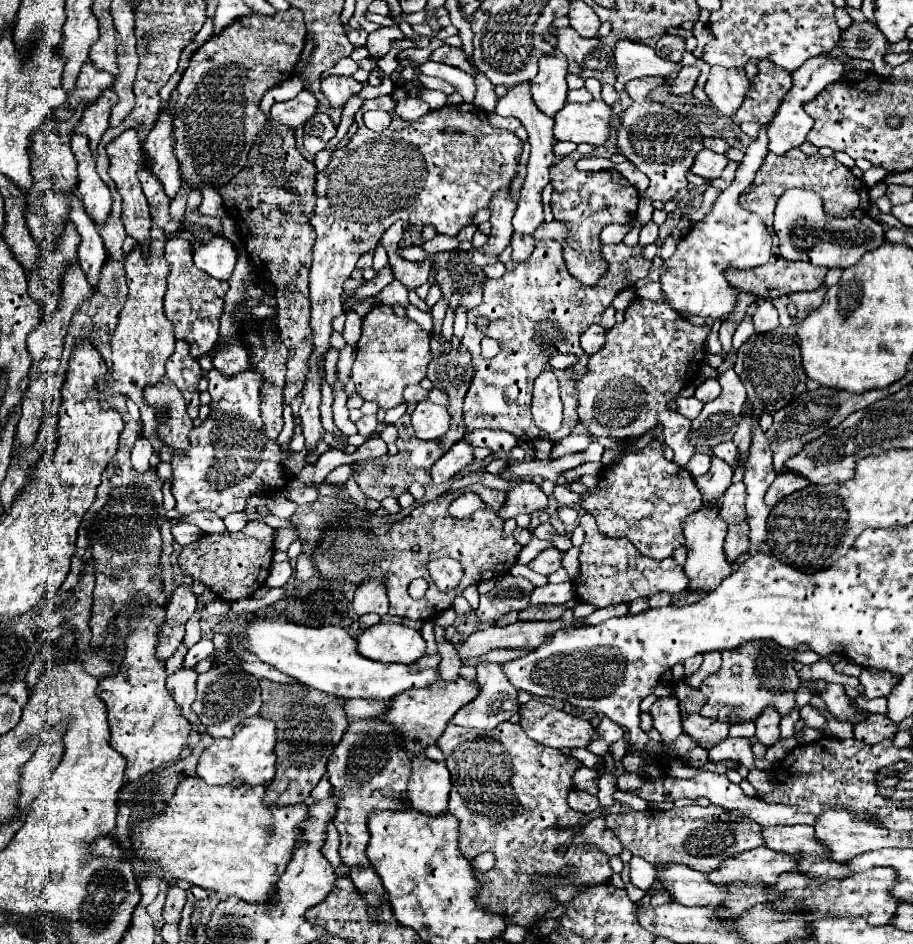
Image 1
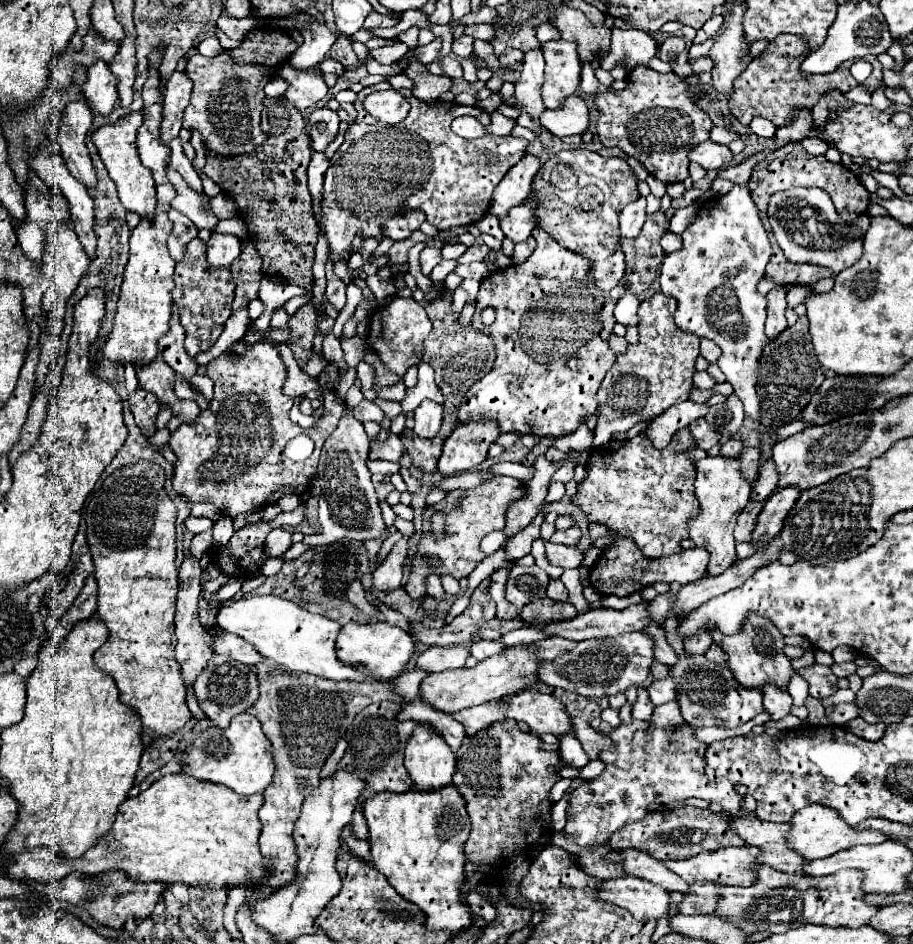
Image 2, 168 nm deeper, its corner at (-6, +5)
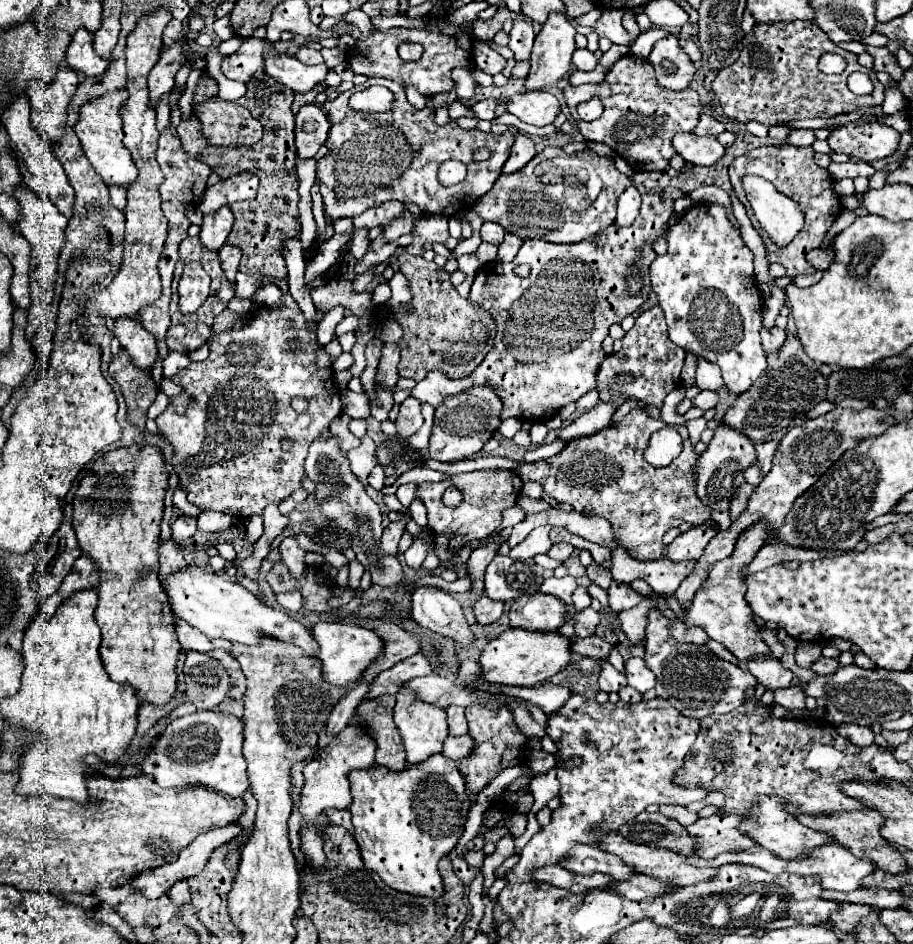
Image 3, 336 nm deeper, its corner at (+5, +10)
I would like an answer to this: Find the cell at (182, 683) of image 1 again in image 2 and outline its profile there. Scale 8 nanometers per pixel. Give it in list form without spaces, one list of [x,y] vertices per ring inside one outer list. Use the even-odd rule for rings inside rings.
[[[199,579],[181,583],[177,593],[175,659],[181,665],[185,687],[193,687],[197,675],[205,669],[207,661],[215,655],[215,651],[211,651],[211,643],[207,643],[207,631],[197,619],[199,593],[201,593]]]

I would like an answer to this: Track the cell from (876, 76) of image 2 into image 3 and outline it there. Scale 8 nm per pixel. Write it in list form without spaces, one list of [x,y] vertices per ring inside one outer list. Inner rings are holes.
[[[758,22],[750,34],[744,36],[744,50],[740,58],[720,70],[712,82],[712,90],[724,114],[738,122],[760,122],[764,126],[774,126],[786,120],[800,118],[832,118],[838,114],[850,114],[858,108],[878,106],[884,100],[884,86],[878,82],[876,72],[860,66],[856,54],[838,48],[814,22]],[[824,52],[842,54],[848,62],[846,70],[838,76],[822,74],[818,70],[818,58]],[[768,58],[772,70],[768,68]],[[852,72],[866,72],[874,84],[874,94],[856,96],[848,90],[846,78]]]

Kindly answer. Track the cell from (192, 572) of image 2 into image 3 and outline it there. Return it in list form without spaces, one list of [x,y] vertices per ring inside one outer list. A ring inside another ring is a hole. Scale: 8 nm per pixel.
[[[180,516],[172,524],[172,538],[174,542],[184,542],[196,534],[196,518],[194,516]]]

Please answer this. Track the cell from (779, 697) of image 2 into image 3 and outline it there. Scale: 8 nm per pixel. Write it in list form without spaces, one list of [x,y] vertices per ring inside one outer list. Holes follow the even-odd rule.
[[[768,654],[768,658],[752,658],[752,662],[748,662],[746,666],[756,676],[756,680],[760,684],[764,684],[764,688],[768,688],[768,690],[790,686],[790,680],[794,676],[772,654]]]

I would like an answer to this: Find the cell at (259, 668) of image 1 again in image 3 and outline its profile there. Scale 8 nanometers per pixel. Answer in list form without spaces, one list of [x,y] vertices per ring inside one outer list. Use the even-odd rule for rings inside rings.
[[[176,620],[176,634],[178,634],[180,648],[184,652],[188,652],[188,650],[210,652],[212,648],[232,650],[232,644],[228,640],[212,640],[206,634],[202,634],[200,630],[196,630],[194,626],[188,626],[188,622],[184,622],[184,620]]]

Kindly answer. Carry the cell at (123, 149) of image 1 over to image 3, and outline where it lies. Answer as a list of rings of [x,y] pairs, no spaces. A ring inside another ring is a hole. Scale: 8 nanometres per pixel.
[[[114,90],[114,92],[106,92],[94,100],[88,100],[86,104],[80,106],[80,118],[74,124],[74,132],[80,138],[82,150],[88,156],[88,160],[92,162],[92,166],[96,168],[96,172],[102,176],[106,186],[128,186],[134,182],[134,178],[138,176],[138,170],[132,162],[132,156],[128,154],[126,146],[122,144],[122,118],[120,118],[120,104],[128,98],[126,90]]]

